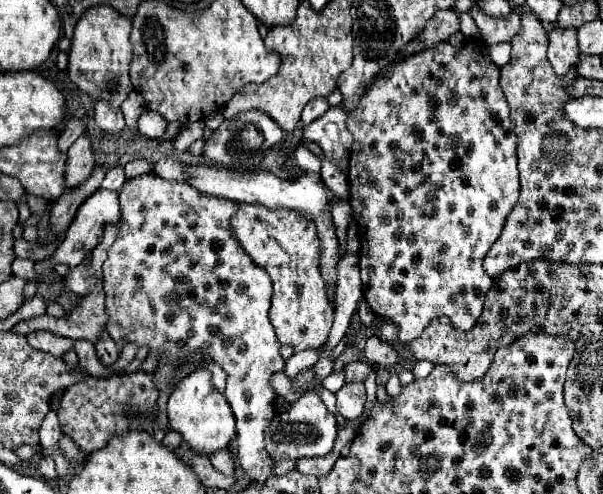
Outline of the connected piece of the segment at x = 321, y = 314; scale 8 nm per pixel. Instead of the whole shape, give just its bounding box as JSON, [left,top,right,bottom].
[231,203,333,353]

